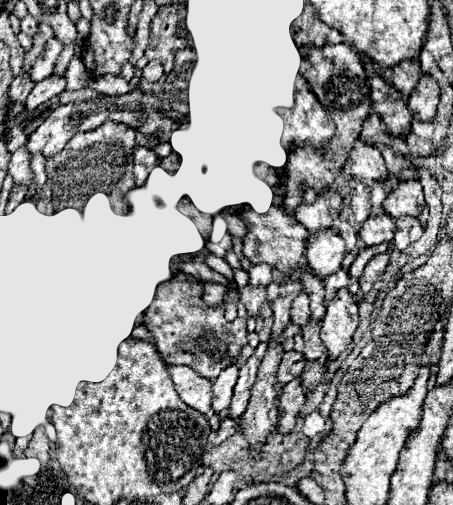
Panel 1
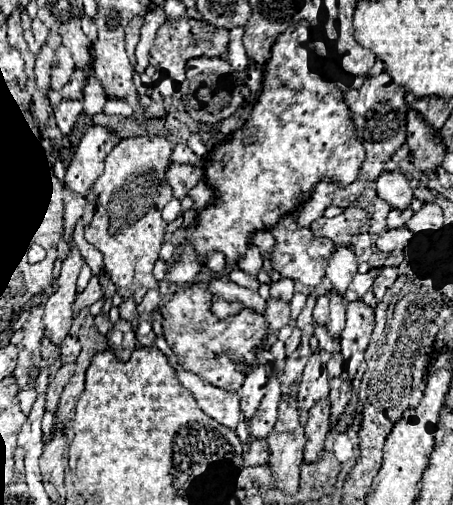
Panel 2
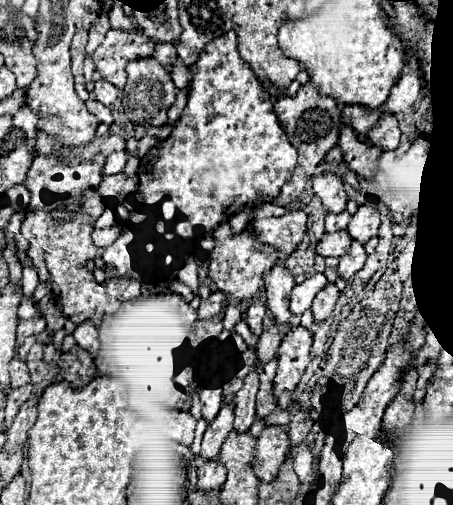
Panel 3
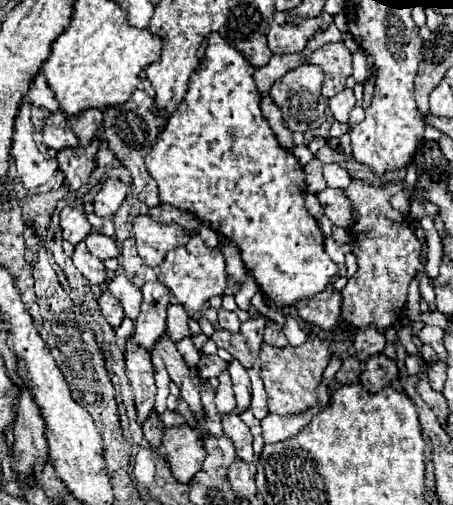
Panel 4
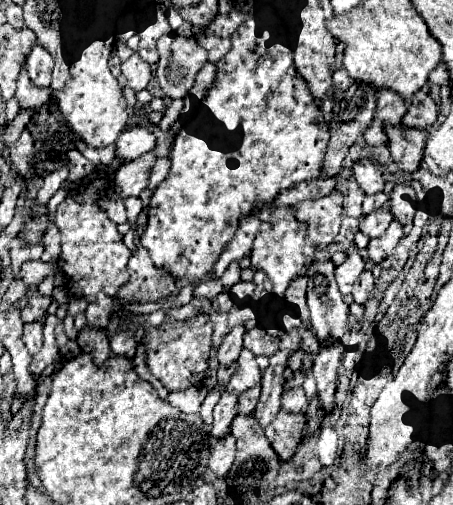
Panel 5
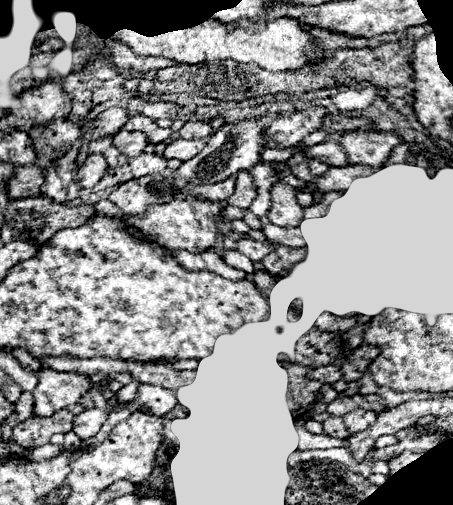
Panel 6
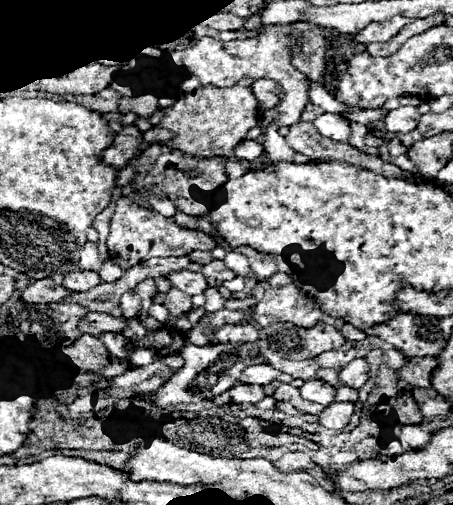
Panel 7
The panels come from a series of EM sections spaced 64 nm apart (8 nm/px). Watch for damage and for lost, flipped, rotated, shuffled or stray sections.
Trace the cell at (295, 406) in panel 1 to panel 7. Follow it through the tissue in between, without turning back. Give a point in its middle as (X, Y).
(88, 353)

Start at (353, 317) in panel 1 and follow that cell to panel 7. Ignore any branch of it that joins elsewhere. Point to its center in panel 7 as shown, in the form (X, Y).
(147, 381)

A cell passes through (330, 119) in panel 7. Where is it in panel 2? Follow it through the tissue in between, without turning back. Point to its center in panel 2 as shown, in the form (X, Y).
(182, 154)

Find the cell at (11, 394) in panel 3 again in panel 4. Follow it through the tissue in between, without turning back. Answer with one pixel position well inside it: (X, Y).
(435, 401)

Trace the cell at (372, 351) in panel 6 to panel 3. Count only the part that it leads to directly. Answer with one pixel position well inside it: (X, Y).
(77, 366)

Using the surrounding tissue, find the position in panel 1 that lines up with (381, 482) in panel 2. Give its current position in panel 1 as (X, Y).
(359, 456)

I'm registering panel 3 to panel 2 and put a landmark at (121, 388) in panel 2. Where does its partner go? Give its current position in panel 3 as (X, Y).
(79, 414)

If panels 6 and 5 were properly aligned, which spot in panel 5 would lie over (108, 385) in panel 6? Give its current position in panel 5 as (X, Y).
(161, 107)

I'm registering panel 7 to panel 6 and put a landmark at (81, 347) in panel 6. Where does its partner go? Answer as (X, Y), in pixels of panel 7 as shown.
(397, 194)

